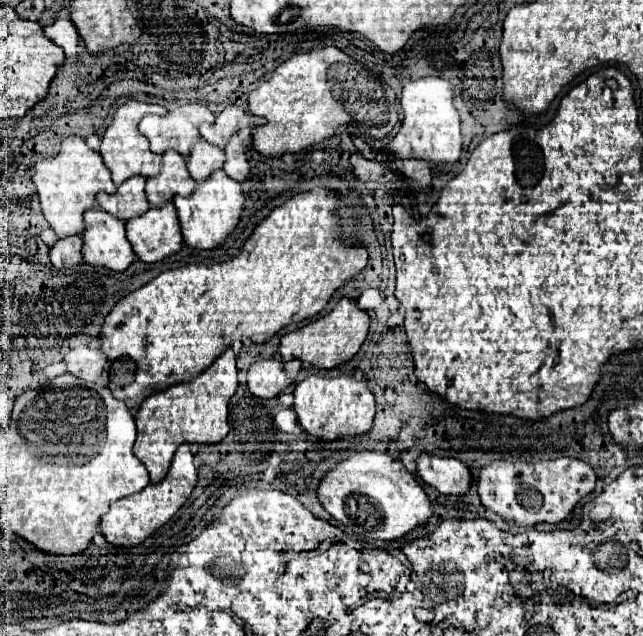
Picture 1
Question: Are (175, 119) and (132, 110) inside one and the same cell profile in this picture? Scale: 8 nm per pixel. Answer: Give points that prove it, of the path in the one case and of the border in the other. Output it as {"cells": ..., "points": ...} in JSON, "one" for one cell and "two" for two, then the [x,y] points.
{"cells":"two","points":[[161,155],[150,150],[147,138],[139,131],[139,123],[146,116],[166,116],[169,112]]}

